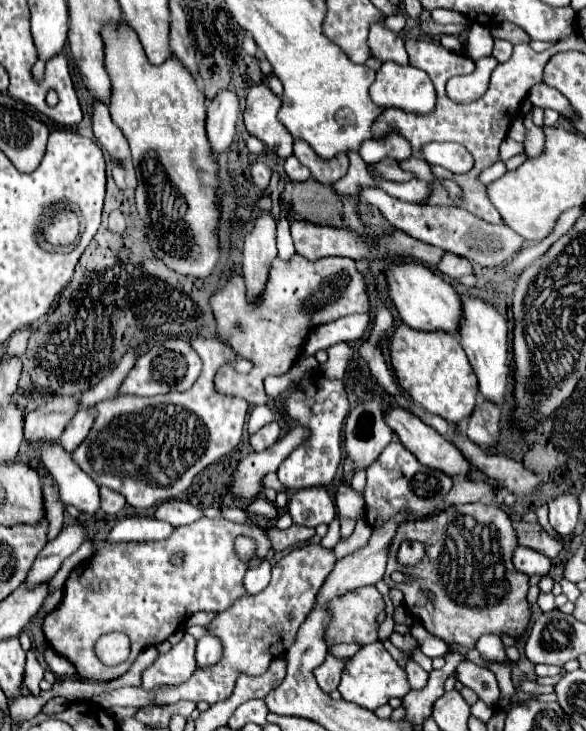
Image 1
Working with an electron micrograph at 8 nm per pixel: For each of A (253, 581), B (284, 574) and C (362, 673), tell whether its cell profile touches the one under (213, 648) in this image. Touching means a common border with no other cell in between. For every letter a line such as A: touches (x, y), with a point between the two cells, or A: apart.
A: apart
B: touches (222, 653)
C: apart

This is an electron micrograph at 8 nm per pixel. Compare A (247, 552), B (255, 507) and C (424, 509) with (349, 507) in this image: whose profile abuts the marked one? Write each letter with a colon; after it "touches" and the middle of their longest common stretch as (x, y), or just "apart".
A: apart
B: apart
C: touches (364, 503)

